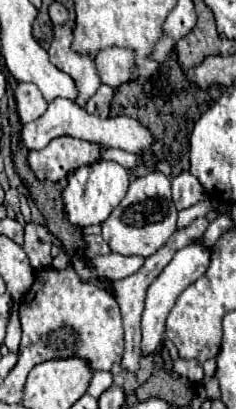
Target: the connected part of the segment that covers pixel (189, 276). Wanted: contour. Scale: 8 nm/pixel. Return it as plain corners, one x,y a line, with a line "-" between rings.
187,245
183,249
179,249
175,253
175,257
169,261
169,265
161,271
161,275
151,283
151,287
147,289
147,299
145,299
145,311
143,311
143,319
141,319
141,329
143,329
143,343
141,343
141,351
143,353
153,353
163,339
165,333
165,319
169,315
169,311
173,309
177,297
189,287
193,285
209,267
209,249
201,247
201,245

